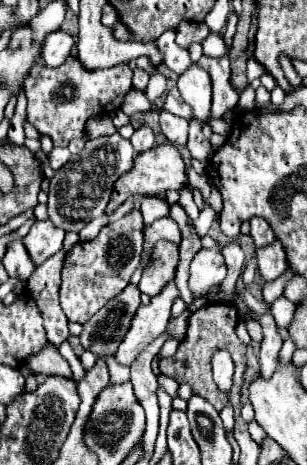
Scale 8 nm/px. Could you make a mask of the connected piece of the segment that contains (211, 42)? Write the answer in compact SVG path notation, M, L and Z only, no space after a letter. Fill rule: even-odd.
M211 33L202 43L203 52L206 56L224 56L226 50L222 48L222 37L218 33Z

